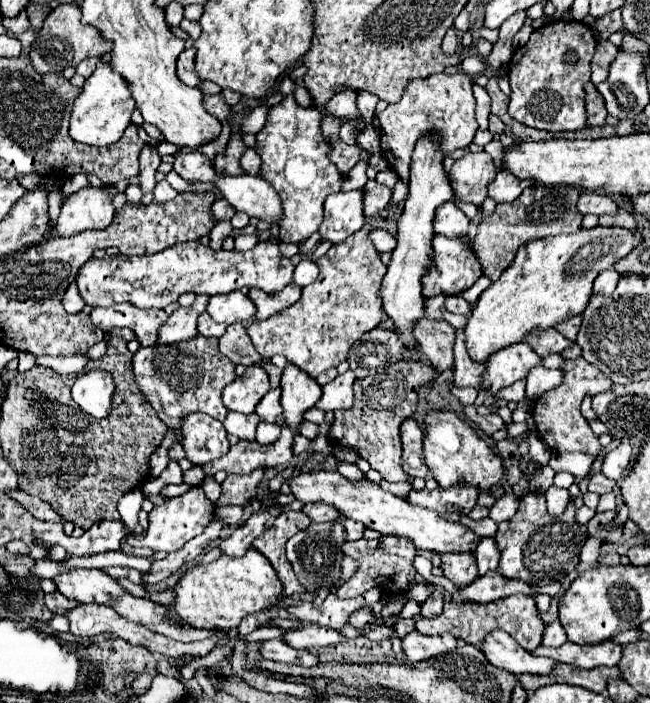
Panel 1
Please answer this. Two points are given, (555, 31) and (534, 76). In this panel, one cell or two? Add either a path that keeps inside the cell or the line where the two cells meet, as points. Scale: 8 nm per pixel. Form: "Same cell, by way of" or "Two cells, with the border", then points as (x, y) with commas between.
Same cell, by way of (543, 54)

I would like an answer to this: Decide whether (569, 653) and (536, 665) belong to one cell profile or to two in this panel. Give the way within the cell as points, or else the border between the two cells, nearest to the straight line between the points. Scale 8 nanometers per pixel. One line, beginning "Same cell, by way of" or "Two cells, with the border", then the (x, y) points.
Two cells, with the border (533, 652), (535, 655), (545, 656), (554, 659), (556, 662)

